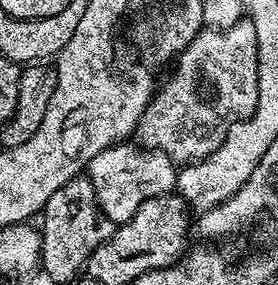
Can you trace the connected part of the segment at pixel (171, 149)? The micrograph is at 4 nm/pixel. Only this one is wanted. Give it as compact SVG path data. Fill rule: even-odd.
M240 20L226 30L201 29L187 48L177 55L168 74L169 79L166 82L164 79L158 85L149 107L143 112L135 131L136 137L141 137L147 145L162 150L167 157L174 158L180 164L203 162L224 144L234 120L248 119L256 111L258 77L255 24L252 20Z

